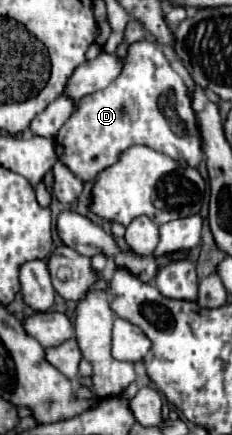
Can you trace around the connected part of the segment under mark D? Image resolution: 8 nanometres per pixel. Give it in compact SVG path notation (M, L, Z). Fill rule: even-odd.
M135 42L127 52L127 68L123 68L119 80L113 80L107 88L79 100L79 112L67 120L55 138L57 158L81 182L95 180L103 168L117 160L123 148L133 144L149 146L181 164L197 168L205 154L191 102L193 90L169 64L165 54L151 42Z

